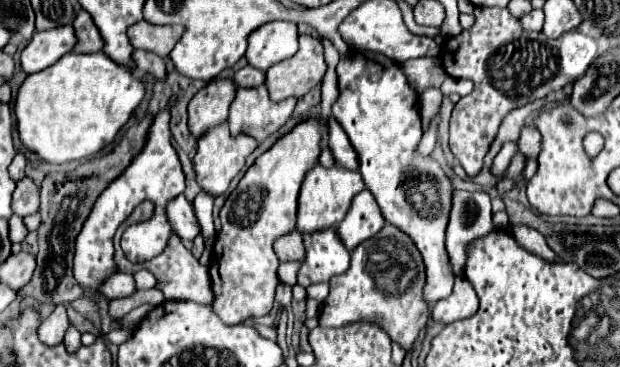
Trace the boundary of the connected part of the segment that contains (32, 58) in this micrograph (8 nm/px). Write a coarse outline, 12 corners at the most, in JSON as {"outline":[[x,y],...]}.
{"outline":[[72,25],[34,33],[20,57],[28,75],[76,45]]}

